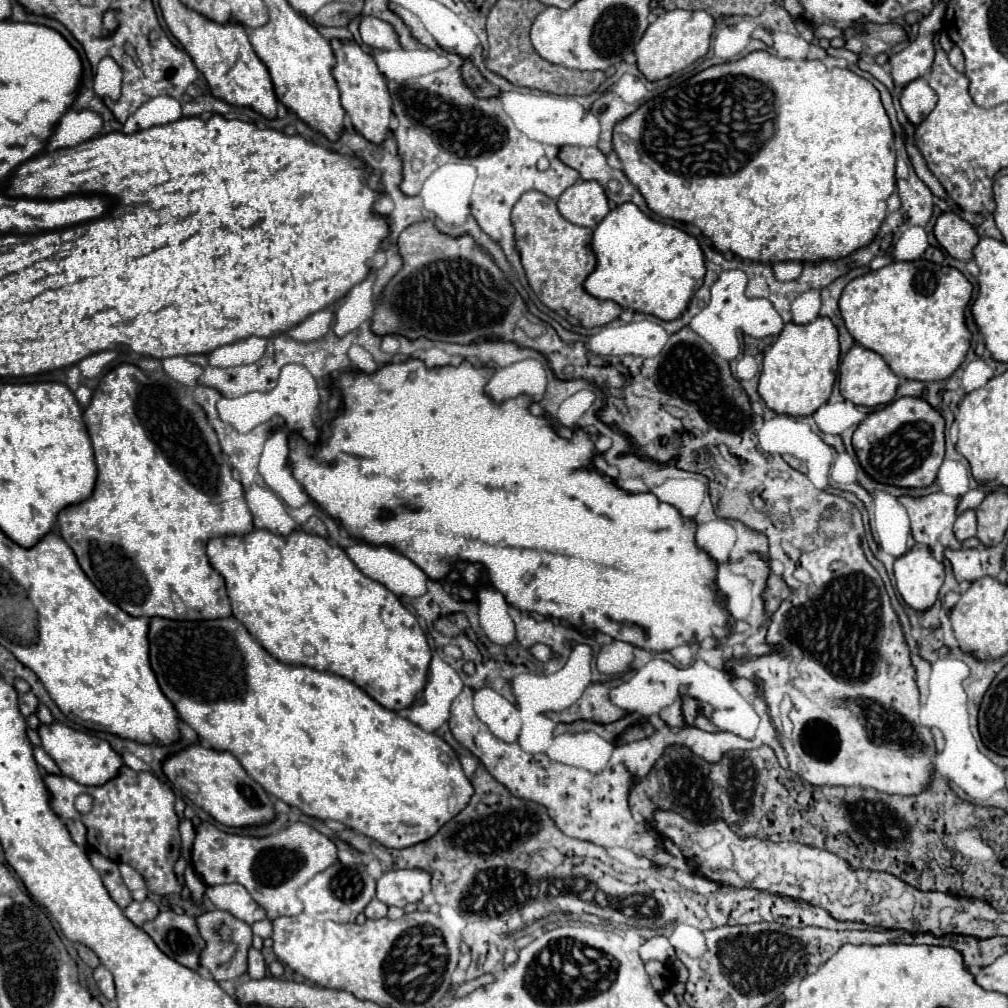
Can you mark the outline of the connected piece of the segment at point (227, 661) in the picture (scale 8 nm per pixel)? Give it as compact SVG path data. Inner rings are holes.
M155 616L149 622L149 658L151 658L151 668L161 686L161 692L173 702L183 722L187 722L199 736L203 736L203 740L207 740L211 748L231 752L247 770L247 774L255 782L259 782L271 796L283 800L289 806L297 806L307 816L313 816L319 820L327 820L327 818L337 820L345 824L347 828L381 842L387 848L407 848L431 838L445 822L449 822L457 812L461 812L465 804L469 802L469 798L473 796L473 786L469 778L463 774L457 754L443 738L431 732L423 732L423 728L419 728L417 724L411 724L407 718L399 716L397 712L383 708L367 692L363 692L359 686L355 686L347 678L341 678L329 672L319 672L307 666L279 662L235 618L217 618L217 620L199 622L199 620L167 620L167 618Z

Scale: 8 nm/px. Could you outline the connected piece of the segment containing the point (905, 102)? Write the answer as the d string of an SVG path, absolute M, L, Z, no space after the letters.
M923 78L913 80L903 90L901 108L907 116L907 122L911 122L913 126L919 126L929 116L929 112L935 108L935 104L937 104L937 96Z

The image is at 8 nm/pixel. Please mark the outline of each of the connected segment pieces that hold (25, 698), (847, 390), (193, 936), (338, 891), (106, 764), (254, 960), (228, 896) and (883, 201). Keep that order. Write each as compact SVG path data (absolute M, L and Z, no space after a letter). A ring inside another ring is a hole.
M27 692L27 694L23 694L19 698L19 708L21 708L21 714L25 718L31 716L31 714L35 714L37 712L37 706L39 706L39 700L37 700L37 696L33 692Z
M855 344L847 352L847 356L843 358L843 362L839 366L839 392L845 400L849 400L853 404L859 404L859 406L875 408L875 406L889 404L895 396L897 382L899 382L899 378L891 372L887 362L877 352L867 350L861 344Z
M165 910L155 920L145 922L141 928L153 938L163 954L191 970L199 968L199 952L203 950L205 942L197 934L193 916Z
M341 862L319 872L303 888L299 888L297 898L305 906L305 914L319 920L333 922L355 922L355 918L365 910L365 906L375 898L375 880L369 876L363 864L343 866Z
M53 722L49 726L41 724L37 732L43 742L45 752L55 760L55 764L59 766L63 776L73 778L75 782L85 784L85 786L107 784L107 780L111 780L111 776L119 776L119 768L123 766L123 758L111 748L111 744L107 740L101 740L101 738L91 736L81 730L73 730L65 724L59 724L59 722Z
M251 948L249 950L249 976L259 980L259 978L265 976L265 972L267 972L267 966L265 966L265 960L263 960L261 952L255 950L255 948Z
M221 884L221 886L209 886L205 896L219 908L227 910L239 920L247 924L255 924L259 920L267 918L267 912L263 906L259 906L251 894L241 884Z
M751 52L739 60L711 66L693 78L685 80L677 88L647 100L631 116L621 120L613 130L613 148L623 164L625 176L639 188L645 196L647 206L671 220L697 226L719 252L731 252L745 260L773 264L773 262L803 262L813 264L819 260L839 260L851 256L859 248L869 246L887 214L887 200L895 190L895 148L891 122L879 100L875 86L857 76L851 70L825 68L821 60L783 60L771 56L769 52Z

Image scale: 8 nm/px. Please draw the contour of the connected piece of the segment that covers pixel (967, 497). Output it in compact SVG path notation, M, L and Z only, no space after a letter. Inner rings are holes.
M969 490L969 492L963 494L961 500L959 500L959 512L965 512L967 508L975 510L975 508L981 504L983 498L985 498L985 492L981 492L981 490Z

